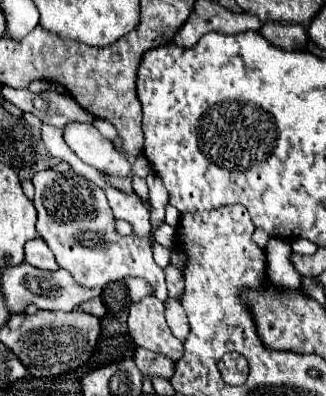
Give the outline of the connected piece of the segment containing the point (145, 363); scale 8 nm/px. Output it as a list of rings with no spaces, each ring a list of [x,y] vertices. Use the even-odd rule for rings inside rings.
[[[136,348],[134,362],[136,362],[138,370],[148,378],[160,376],[164,380],[170,380],[174,374],[174,362],[170,358],[150,352],[150,350],[144,350],[144,348]]]

